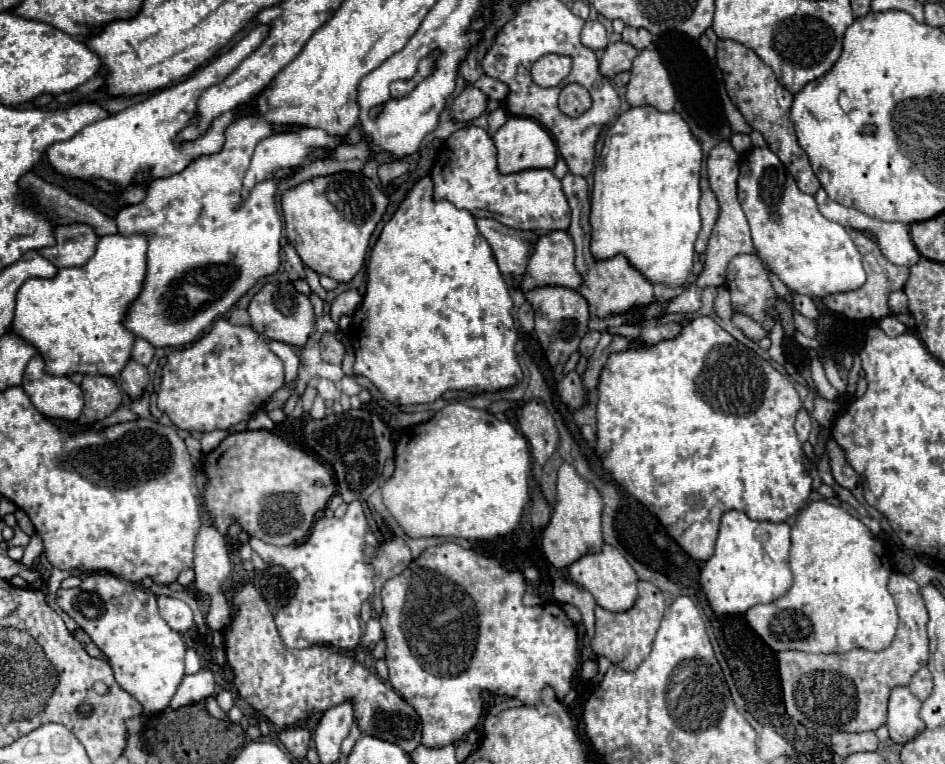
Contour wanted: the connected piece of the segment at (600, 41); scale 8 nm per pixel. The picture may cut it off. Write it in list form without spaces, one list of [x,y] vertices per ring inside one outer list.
[[[586,21],[584,29],[582,29],[582,43],[586,47],[590,47],[592,51],[606,49],[608,41],[606,41],[606,29],[604,29],[604,25],[598,23],[598,21]]]

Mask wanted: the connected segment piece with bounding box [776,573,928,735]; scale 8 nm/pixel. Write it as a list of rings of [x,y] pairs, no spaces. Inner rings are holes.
[[[892,573],[888,589],[896,601],[900,615],[898,633],[888,649],[878,653],[854,649],[842,655],[780,651],[776,655],[786,713],[794,721],[802,723],[808,729],[830,735],[836,731],[876,731],[886,723],[886,703],[892,687],[908,685],[912,675],[928,663],[928,613],[918,585],[902,573]]]

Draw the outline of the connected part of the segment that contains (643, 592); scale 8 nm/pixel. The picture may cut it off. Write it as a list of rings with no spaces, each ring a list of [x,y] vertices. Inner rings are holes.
[[[638,581],[638,599],[628,611],[612,613],[602,607],[596,607],[596,633],[590,641],[592,651],[598,657],[600,655],[608,657],[612,663],[620,665],[626,671],[636,669],[650,653],[650,647],[660,627],[664,609],[666,609],[666,603],[664,603],[664,595],[660,593],[660,589],[648,581]]]

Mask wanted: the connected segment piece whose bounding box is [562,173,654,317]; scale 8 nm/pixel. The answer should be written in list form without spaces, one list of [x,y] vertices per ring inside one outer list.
[[[568,173],[562,179],[562,189],[564,195],[570,203],[572,209],[572,223],[570,223],[570,237],[574,239],[576,245],[576,269],[584,277],[584,285],[578,289],[588,305],[590,313],[596,317],[610,317],[610,315],[622,315],[628,311],[632,305],[648,305],[654,301],[652,293],[652,283],[630,265],[630,261],[624,255],[616,255],[612,259],[596,259],[590,251],[590,239],[592,239],[592,229],[590,229],[590,197],[588,197],[588,183],[584,177]]]

